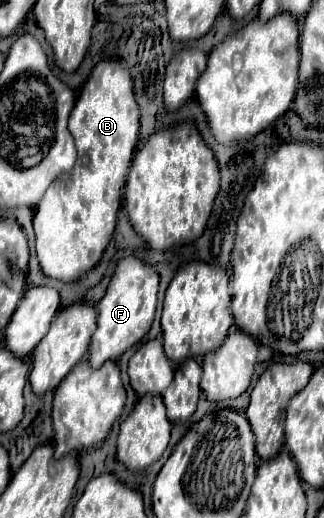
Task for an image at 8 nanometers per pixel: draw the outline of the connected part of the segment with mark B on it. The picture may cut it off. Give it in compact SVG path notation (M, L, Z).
M101 59L87 83L81 89L81 95L71 111L69 117L69 131L75 139L77 145L77 163L67 175L67 185L51 185L37 205L35 217L33 217L33 227L35 227L35 237L37 237L37 257L43 273L61 279L65 283L81 279L89 269L93 269L105 247L111 241L115 223L117 223L117 211L121 207L121 189L125 187L129 165L139 141L139 105L135 101L133 93L133 79L123 69L121 61L113 59Z

